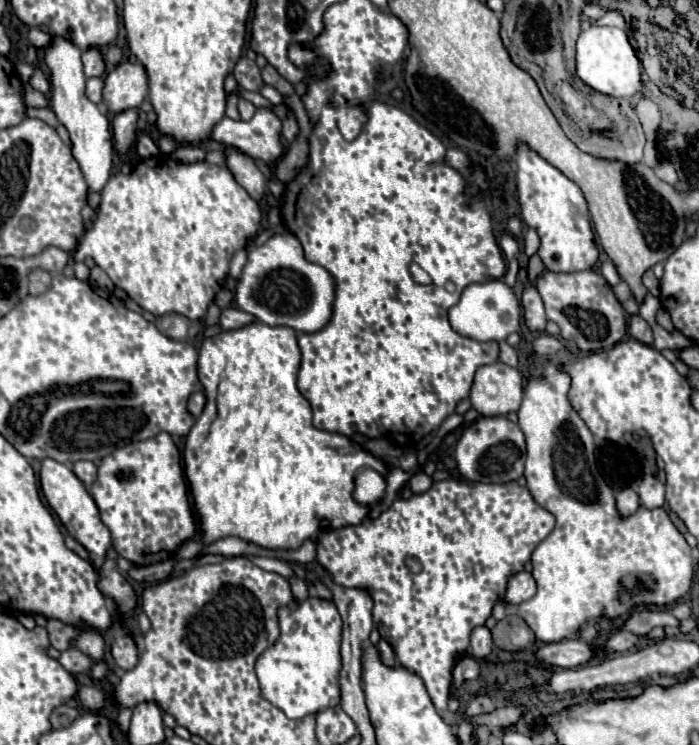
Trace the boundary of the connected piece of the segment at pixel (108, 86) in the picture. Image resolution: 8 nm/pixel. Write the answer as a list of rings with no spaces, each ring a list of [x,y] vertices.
[[[120,63],[104,79],[102,103],[110,113],[122,113],[140,107],[148,93],[146,71],[140,63]]]

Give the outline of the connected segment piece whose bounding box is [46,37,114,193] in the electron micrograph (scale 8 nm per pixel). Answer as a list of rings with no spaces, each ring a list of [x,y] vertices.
[[[54,37],[52,45],[46,49],[46,65],[52,73],[52,109],[58,117],[58,121],[68,129],[70,141],[72,141],[72,155],[78,161],[84,181],[88,185],[88,191],[100,193],[104,185],[110,179],[112,171],[112,157],[114,157],[114,143],[112,143],[112,133],[110,133],[110,123],[106,115],[100,111],[96,103],[86,99],[84,95],[84,83],[86,77],[82,73],[82,61],[80,61],[82,51],[72,45],[68,39]]]

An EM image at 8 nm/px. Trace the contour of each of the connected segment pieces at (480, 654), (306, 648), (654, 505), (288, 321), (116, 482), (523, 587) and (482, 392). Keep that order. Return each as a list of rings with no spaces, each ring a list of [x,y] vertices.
[[[476,627],[470,637],[470,649],[468,655],[474,659],[484,659],[492,653],[492,635],[488,627]]]
[[[308,597],[296,607],[280,607],[280,637],[256,659],[256,677],[262,689],[262,697],[284,711],[288,719],[302,719],[306,715],[316,715],[318,711],[330,707],[332,703],[340,703],[340,635],[342,635],[342,619],[336,611],[336,605],[328,599]]]
[[[646,475],[642,479],[642,483],[638,485],[638,497],[640,497],[640,503],[646,509],[658,509],[658,507],[666,505],[664,485],[658,481],[657,477],[652,477],[652,475]]]
[[[276,233],[264,245],[252,249],[236,285],[236,303],[242,311],[266,325],[286,325],[298,333],[314,333],[322,329],[332,315],[332,301],[332,275],[324,267],[304,259],[302,245],[292,233]]]
[[[158,433],[152,439],[130,443],[122,449],[116,449],[112,455],[106,455],[100,461],[98,477],[90,487],[90,495],[94,497],[100,509],[102,523],[110,529],[112,549],[136,567],[166,561],[178,551],[178,547],[184,541],[196,537],[196,519],[188,499],[188,487],[184,481],[180,451],[168,433]]]
[[[522,571],[510,577],[508,589],[506,589],[506,601],[510,601],[512,605],[518,605],[522,601],[528,601],[534,593],[536,593],[534,577],[528,571]]]
[[[504,363],[484,365],[476,371],[470,389],[472,407],[480,415],[508,415],[520,409],[522,403],[522,375],[518,369]]]

